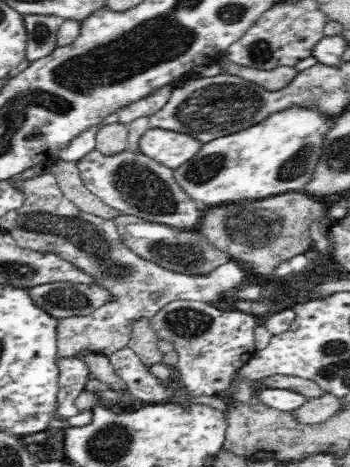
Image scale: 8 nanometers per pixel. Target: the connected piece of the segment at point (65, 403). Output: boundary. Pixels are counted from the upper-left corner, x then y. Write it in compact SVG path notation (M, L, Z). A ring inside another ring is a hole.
M56 357L59 371L58 409L56 418L65 421L79 414L76 408L76 399L91 376L89 367L80 357Z

